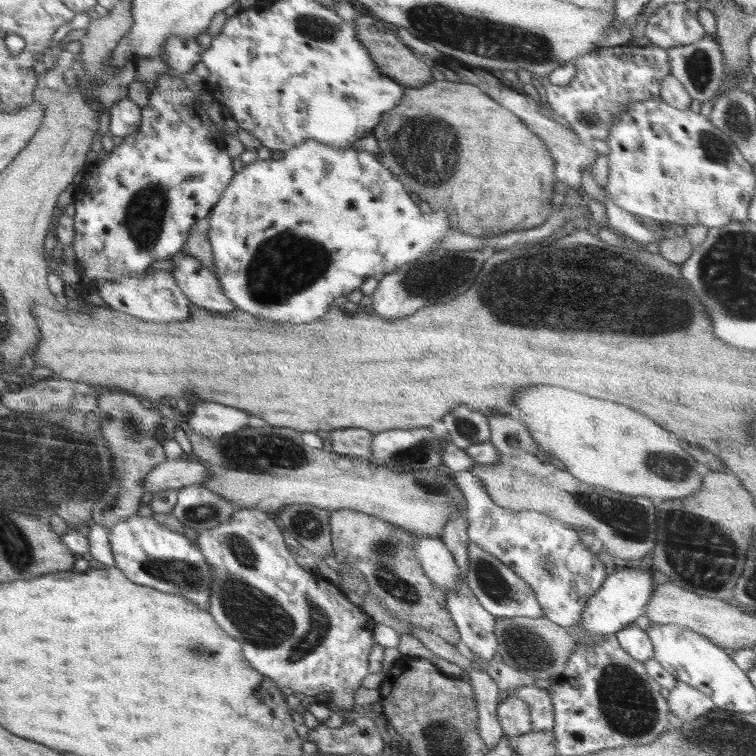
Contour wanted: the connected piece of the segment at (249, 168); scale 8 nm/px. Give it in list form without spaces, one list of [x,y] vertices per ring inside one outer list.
[[[307,140],[285,151],[285,157],[280,160],[259,158],[257,161],[244,165],[244,168],[240,172],[236,172],[230,179],[228,187],[210,212],[208,238],[210,247],[212,247],[212,257],[214,257],[214,270],[212,272],[216,275],[224,295],[234,302],[238,309],[273,321],[294,322],[296,324],[312,322],[312,320],[318,320],[320,316],[324,316],[328,312],[328,308],[334,306],[333,302],[336,298],[342,295],[346,296],[356,288],[360,289],[369,276],[376,276],[380,279],[382,276],[394,272],[398,266],[426,258],[424,254],[428,254],[428,252],[433,254],[438,252],[442,240],[446,238],[448,230],[451,229],[450,223],[448,223],[450,211],[440,209],[424,213],[402,186],[400,179],[375,156],[372,156],[372,153],[361,151],[362,154],[356,156],[356,152],[358,151],[352,147],[348,147],[348,150],[340,150],[340,148],[336,150],[336,148],[322,142]]]

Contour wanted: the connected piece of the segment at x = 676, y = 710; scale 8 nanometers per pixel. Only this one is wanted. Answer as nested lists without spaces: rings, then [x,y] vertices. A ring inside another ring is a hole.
[[[678,681],[668,696],[669,709],[682,721],[690,722],[715,707],[711,698],[685,682]]]

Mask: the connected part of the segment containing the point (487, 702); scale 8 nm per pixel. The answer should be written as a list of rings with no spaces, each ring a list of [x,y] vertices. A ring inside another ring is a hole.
[[[477,665],[474,670],[468,671],[468,677],[476,696],[478,735],[490,751],[506,735],[497,717],[499,699],[504,695],[498,689],[496,681],[481,666]]]

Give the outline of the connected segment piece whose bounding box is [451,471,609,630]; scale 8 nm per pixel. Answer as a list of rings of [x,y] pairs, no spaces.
[[[468,471],[451,473],[465,500],[467,536],[514,570],[534,589],[544,617],[568,630],[580,623],[580,613],[609,573],[597,554],[581,543],[579,531],[550,515],[532,510],[502,508],[486,493],[480,477]]]

